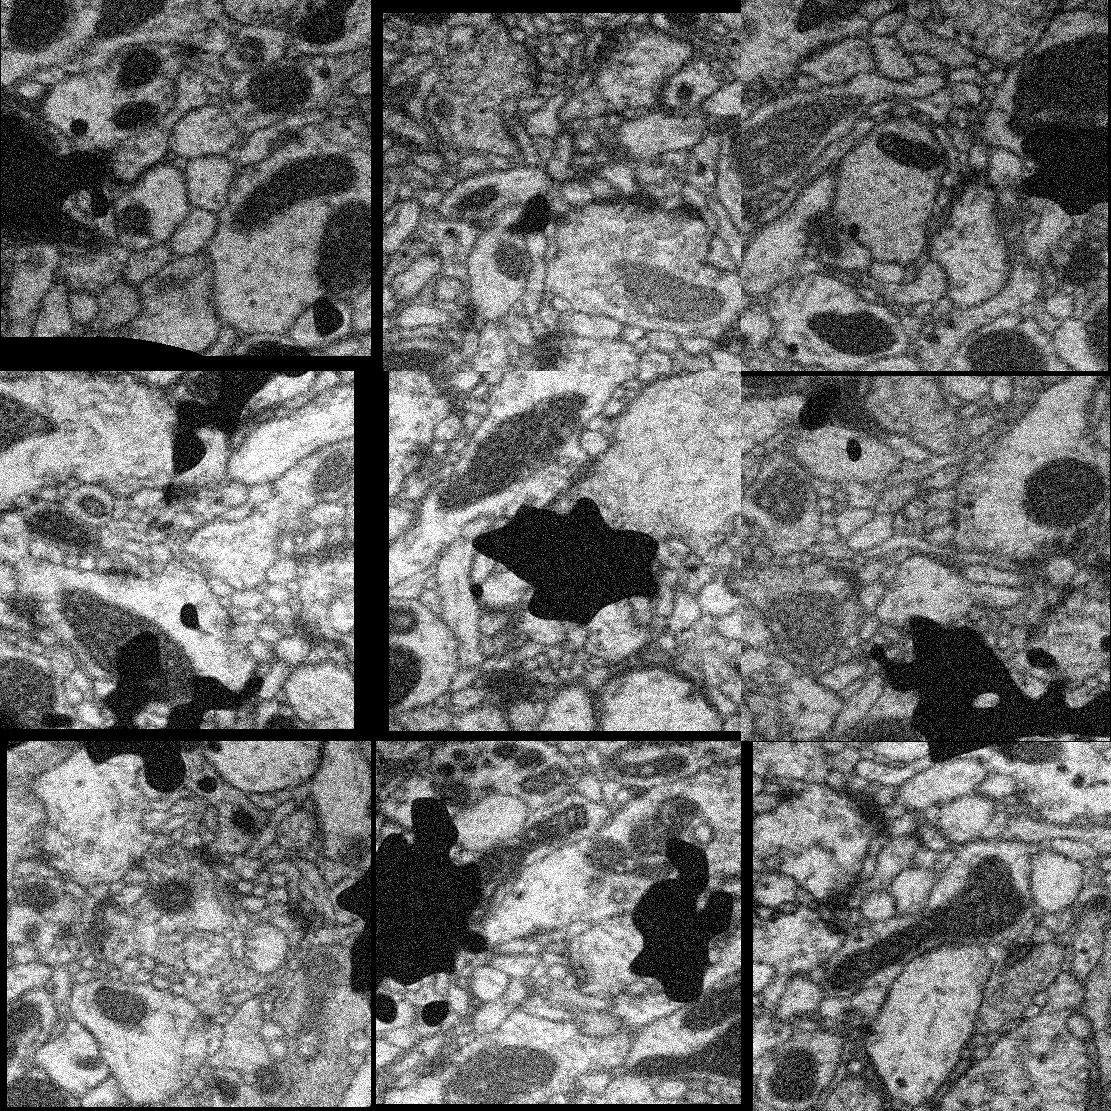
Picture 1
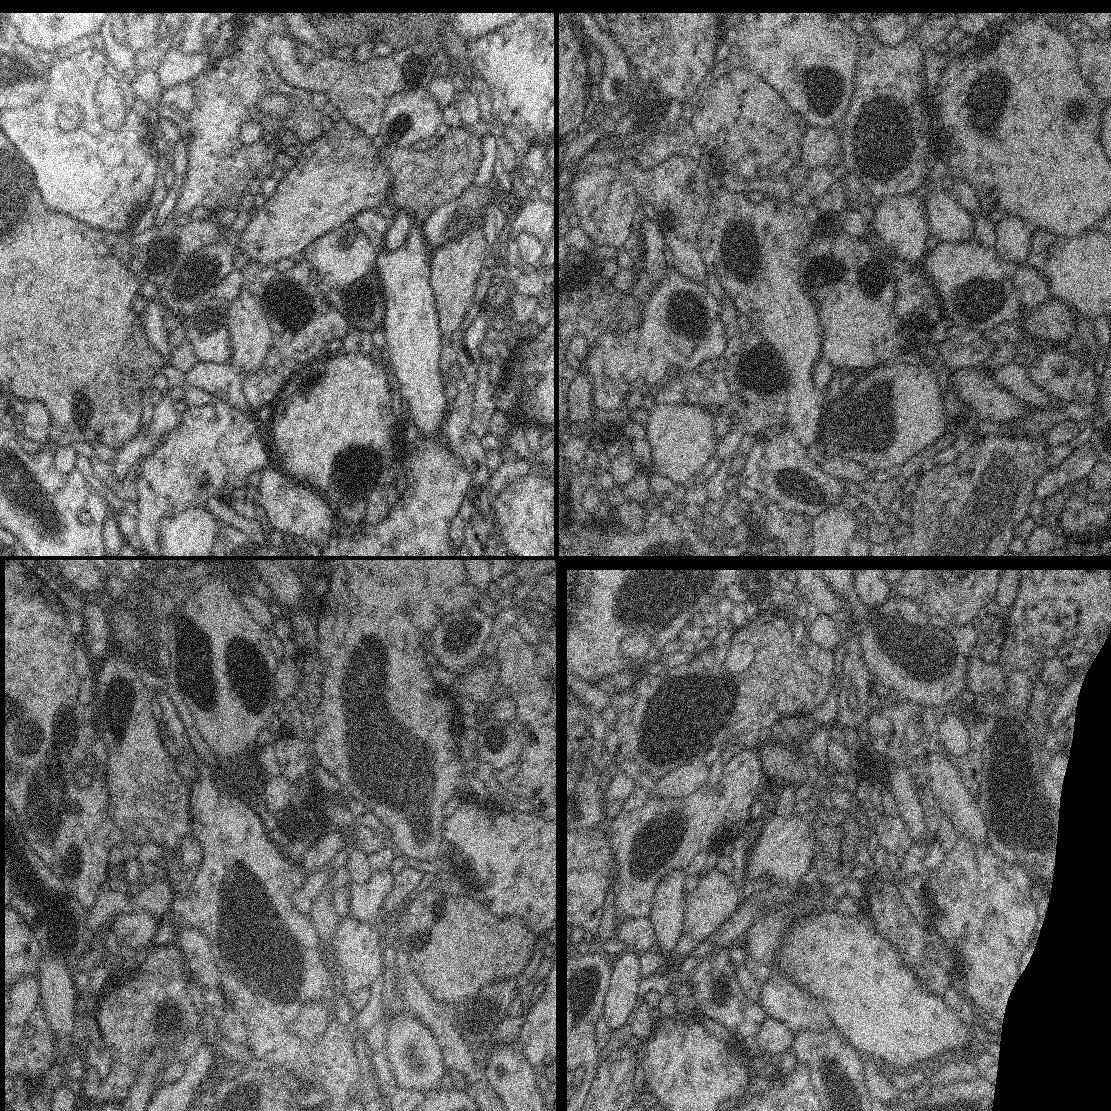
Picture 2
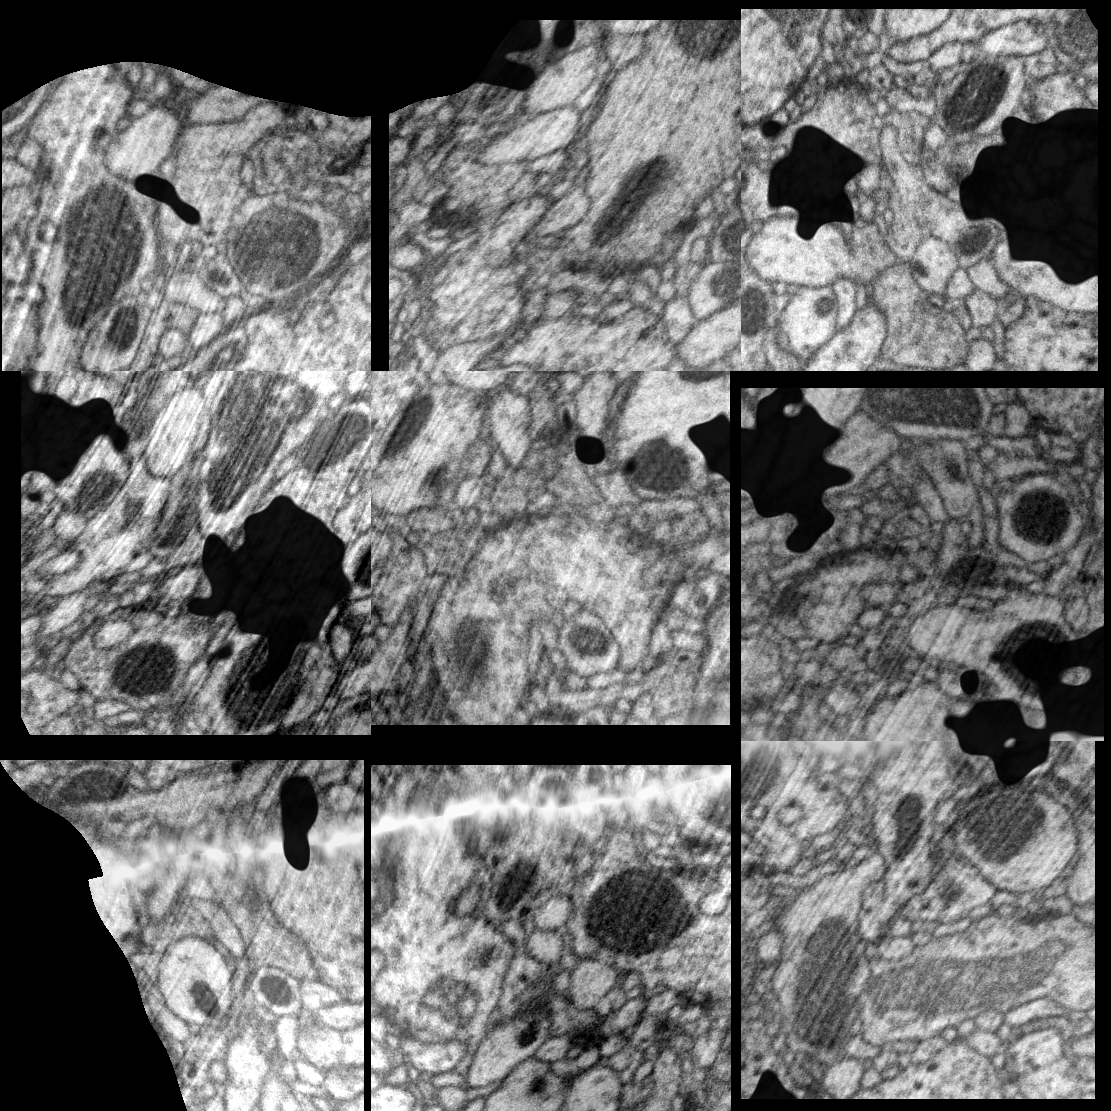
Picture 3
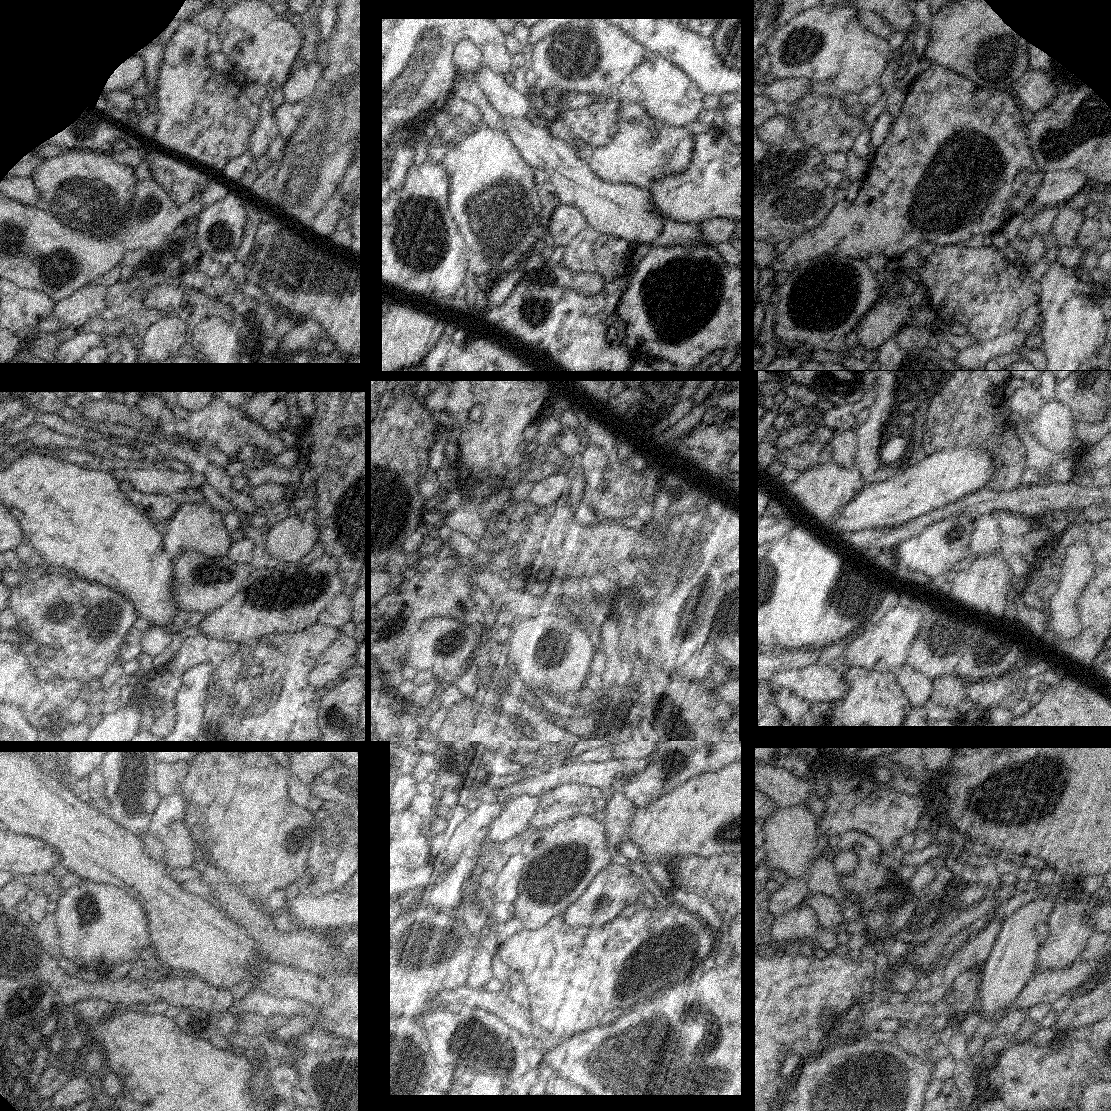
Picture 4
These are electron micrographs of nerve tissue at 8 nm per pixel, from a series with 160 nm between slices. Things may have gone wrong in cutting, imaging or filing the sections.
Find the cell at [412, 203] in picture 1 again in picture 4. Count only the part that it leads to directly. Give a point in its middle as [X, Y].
[70, 351]

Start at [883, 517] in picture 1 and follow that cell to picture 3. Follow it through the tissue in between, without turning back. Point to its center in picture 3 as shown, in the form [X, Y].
[1009, 466]

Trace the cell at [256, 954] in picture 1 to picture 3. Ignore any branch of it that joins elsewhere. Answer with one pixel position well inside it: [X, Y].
[915, 210]

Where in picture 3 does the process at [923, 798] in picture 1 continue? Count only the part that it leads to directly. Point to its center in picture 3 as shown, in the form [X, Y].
[505, 1048]

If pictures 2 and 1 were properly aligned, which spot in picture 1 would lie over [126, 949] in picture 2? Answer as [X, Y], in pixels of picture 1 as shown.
[462, 964]

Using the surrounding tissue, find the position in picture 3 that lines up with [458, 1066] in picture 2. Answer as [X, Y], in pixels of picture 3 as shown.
[241, 956]

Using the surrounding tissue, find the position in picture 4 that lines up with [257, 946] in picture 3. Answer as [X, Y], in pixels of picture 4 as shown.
[182, 875]

